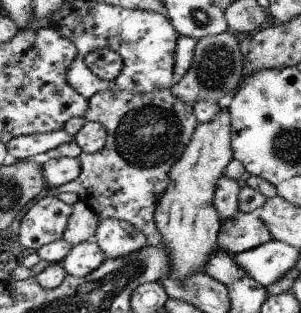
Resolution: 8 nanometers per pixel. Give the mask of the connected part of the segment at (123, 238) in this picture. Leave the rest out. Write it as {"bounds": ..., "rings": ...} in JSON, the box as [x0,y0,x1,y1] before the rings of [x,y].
{"bounds":[93,217,146,258],"rings":[[[110,217],[97,220],[93,241],[101,248],[105,258],[126,256],[146,244],[145,236],[130,223]]]}

